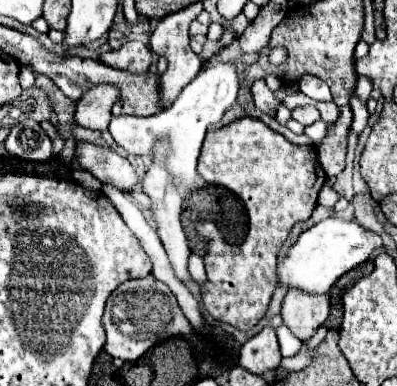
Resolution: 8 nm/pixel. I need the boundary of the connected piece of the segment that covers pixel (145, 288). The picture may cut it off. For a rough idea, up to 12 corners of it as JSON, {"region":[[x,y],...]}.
{"region":[[154,275],[106,301],[108,355],[134,363],[192,327]]}

